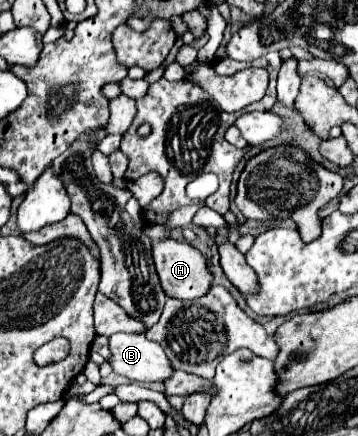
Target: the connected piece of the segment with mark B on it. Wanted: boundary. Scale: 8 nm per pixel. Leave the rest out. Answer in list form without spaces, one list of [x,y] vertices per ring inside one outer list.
[[[118,332],[116,336],[108,338],[108,350],[110,350],[108,364],[114,368],[116,374],[126,376],[130,380],[164,382],[172,374],[172,366],[166,358],[162,346],[148,340],[144,334],[122,334],[122,332]]]

